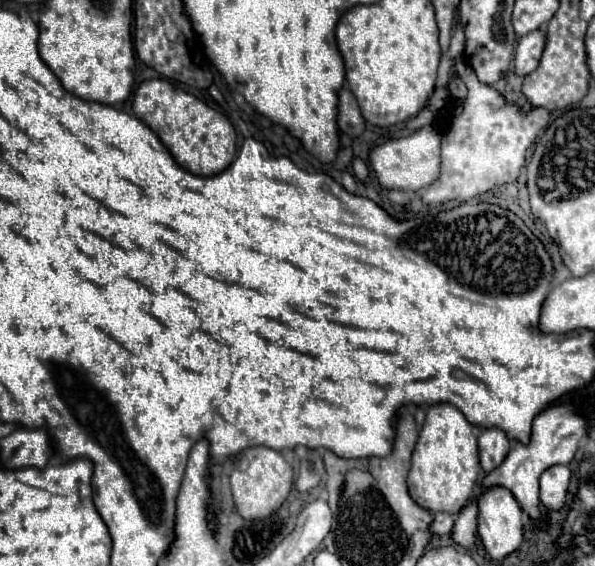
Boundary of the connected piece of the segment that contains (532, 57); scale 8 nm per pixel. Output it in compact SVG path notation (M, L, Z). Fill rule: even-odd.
M534 29L518 41L516 57L514 57L518 75L528 75L538 67L544 45L546 45L546 33L542 29Z

